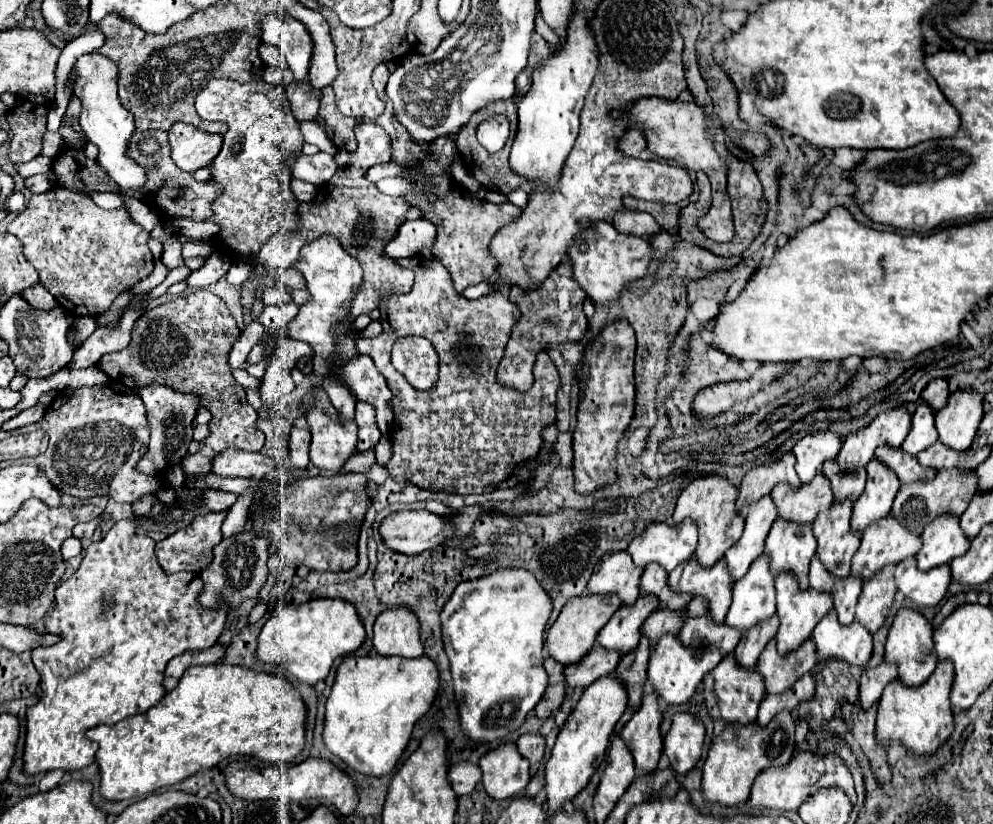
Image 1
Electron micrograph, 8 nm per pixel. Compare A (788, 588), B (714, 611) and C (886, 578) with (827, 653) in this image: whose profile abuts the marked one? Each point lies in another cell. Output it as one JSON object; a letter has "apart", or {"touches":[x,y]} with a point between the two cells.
{"A":{"touches":[818,622]},"B":"apart","C":{"touches":[863,626]}}

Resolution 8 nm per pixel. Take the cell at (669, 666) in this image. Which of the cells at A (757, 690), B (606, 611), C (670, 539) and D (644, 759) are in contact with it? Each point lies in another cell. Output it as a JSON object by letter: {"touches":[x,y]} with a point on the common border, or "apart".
{"A":{"touches":[708,672]},"B":"apart","C":"apart","D":{"touches":[656,694]}}

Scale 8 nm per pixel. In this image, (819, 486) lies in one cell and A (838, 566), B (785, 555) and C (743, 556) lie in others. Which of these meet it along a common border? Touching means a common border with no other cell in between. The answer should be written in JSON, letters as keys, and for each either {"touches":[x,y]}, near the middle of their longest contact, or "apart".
{"A":{"touches":[821,512]},"B":{"touches":[793,523]},"C":{"touches":[774,505]}}

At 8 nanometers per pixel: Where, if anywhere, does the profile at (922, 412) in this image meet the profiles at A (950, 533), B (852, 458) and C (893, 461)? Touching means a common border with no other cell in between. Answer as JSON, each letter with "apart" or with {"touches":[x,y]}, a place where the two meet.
{"A":"apart","B":{"touches":[908,432]},"C":{"touches":[907,453]}}

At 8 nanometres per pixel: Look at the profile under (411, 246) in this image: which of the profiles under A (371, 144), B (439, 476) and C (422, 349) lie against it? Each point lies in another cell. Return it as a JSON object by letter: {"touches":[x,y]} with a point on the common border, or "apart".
{"A":{"touches":[390,240]},"B":{"touches":[411,257]},"C":"apart"}

